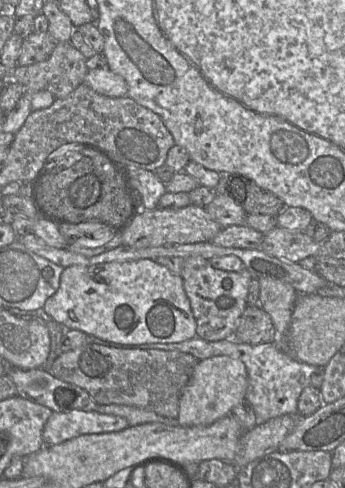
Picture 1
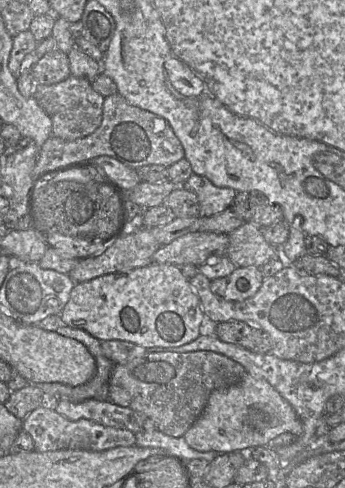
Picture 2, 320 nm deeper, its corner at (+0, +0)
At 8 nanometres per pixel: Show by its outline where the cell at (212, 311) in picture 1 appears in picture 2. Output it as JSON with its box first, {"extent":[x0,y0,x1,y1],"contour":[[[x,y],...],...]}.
{"extent":[210,267,263,301],"contour":[[[236,267],[230,275],[211,280],[210,288],[227,301],[243,301],[257,293],[263,280],[258,267]]]}

